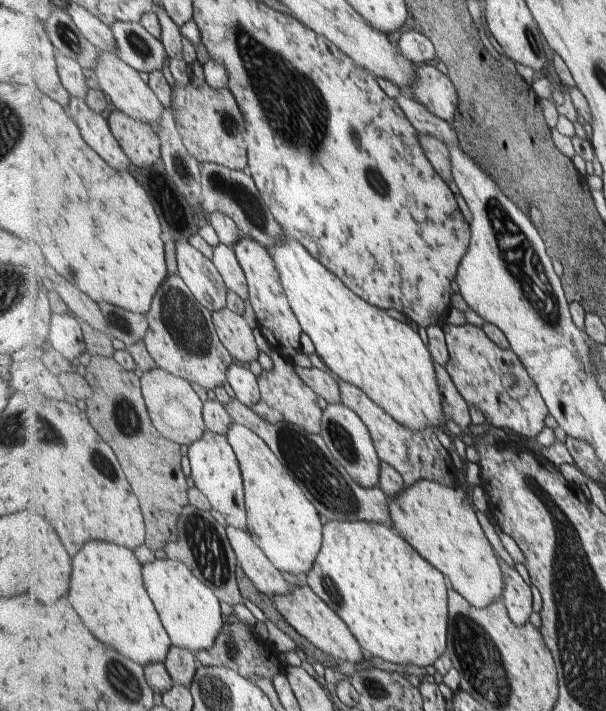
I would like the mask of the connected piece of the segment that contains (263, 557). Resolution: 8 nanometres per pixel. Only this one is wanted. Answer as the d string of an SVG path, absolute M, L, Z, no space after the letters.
M227 525L226 529L242 570L261 592L274 598L292 591L292 586L281 574L282 570L271 562L249 530L244 531L231 525Z

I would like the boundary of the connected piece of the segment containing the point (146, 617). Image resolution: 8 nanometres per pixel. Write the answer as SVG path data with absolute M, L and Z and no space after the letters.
M89 542L75 556L75 574L71 574L71 604L79 610L85 626L103 644L117 648L141 666L163 663L173 642L158 608L151 600L144 579L144 566L131 549L105 542Z

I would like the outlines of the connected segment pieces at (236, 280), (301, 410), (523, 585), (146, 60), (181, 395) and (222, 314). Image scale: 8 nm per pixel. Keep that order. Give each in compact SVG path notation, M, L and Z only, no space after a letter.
M220 243L213 250L213 262L223 275L226 285L242 300L250 301L250 288L245 271L232 247Z
M272 350L270 355L274 360L274 367L272 371L263 370L258 376L262 397L259 404L254 404L252 409L262 419L273 425L286 422L300 426L311 434L320 434L324 410L321 410L319 406L318 394L308 384L305 384L291 360L275 350Z
M502 561L504 572L504 589L502 600L506 604L510 617L517 625L523 626L529 622L533 614L533 594L531 586L523 580L523 576L511 564Z
M116 22L111 31L118 55L139 72L163 70L170 56L161 39L155 38L141 23Z
M159 366L144 373L141 380L147 408L162 435L179 444L191 446L206 433L207 425L202 413L204 403L189 381Z
M225 307L213 312L215 326L218 326L223 344L234 356L235 362L248 364L260 357L255 332L241 314Z

